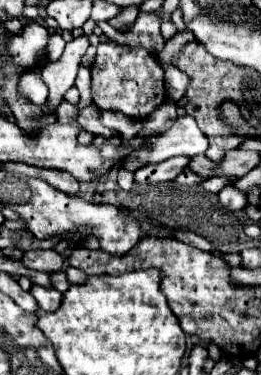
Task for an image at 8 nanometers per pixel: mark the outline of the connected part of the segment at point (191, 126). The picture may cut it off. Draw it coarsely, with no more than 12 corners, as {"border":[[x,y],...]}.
{"border":[[189,115],[169,131],[149,135],[121,163],[137,167],[207,151],[207,137]]}

